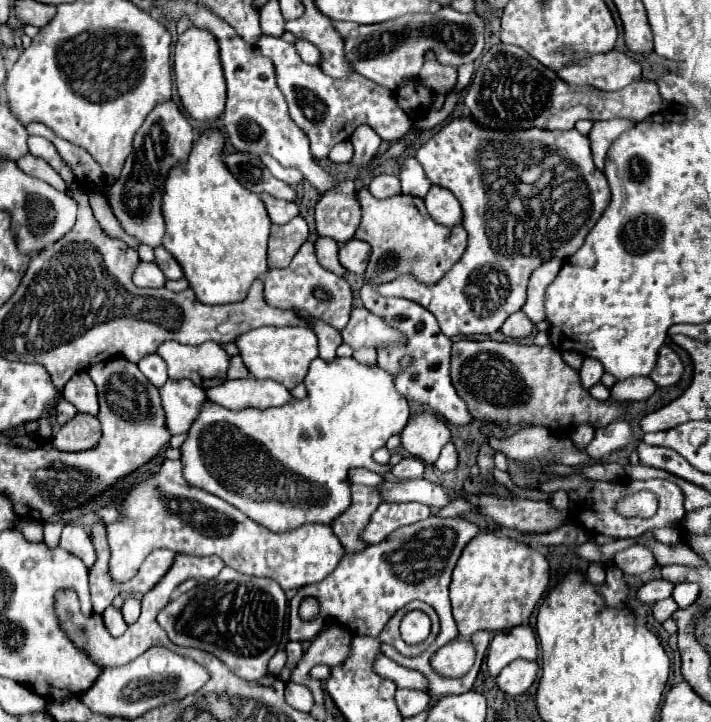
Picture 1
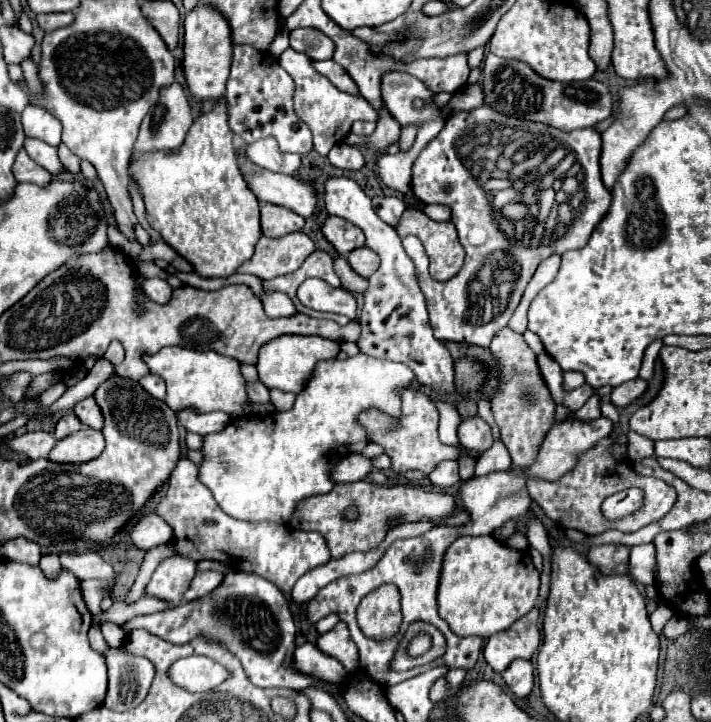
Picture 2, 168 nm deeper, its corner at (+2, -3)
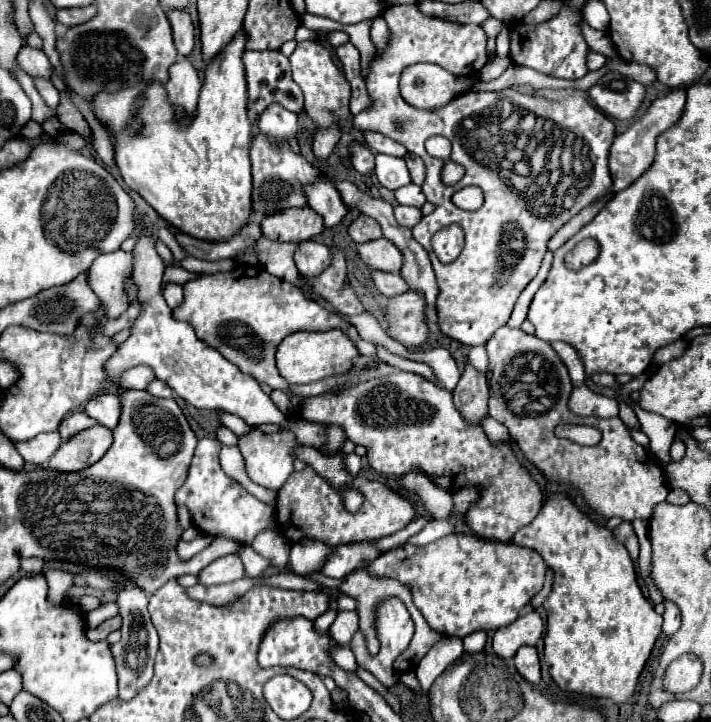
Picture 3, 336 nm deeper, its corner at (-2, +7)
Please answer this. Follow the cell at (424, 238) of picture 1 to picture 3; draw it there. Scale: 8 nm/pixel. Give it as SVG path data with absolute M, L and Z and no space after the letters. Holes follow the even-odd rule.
M448 224L432 236L432 248L440 262L454 262L464 246L464 230L458 224Z

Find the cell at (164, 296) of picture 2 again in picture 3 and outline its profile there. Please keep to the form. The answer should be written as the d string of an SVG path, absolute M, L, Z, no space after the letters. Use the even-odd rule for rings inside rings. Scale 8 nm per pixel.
M168 282L164 286L164 300L168 302L170 308L176 308L182 302L182 286L174 284L174 282Z

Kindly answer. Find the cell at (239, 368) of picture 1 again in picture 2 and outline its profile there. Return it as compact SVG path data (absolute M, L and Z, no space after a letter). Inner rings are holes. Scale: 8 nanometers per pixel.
M256 382L256 384L246 384L248 386L248 396L252 402L256 404L268 404L270 402L270 394L268 394L268 388L262 384L262 382Z

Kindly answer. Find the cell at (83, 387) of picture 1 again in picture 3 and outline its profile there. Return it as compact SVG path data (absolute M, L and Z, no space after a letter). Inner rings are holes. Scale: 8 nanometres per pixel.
M104 392L100 396L94 396L88 404L86 404L86 414L90 418L94 418L98 424L106 426L106 428L114 428L118 424L118 416L120 416L120 400L116 394Z

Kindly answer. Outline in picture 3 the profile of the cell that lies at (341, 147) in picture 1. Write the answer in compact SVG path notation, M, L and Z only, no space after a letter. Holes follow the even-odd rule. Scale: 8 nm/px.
M350 142L348 144L350 150L350 162L353 168L361 174L370 174L375 167L375 156L370 152L368 146L360 144L360 142Z

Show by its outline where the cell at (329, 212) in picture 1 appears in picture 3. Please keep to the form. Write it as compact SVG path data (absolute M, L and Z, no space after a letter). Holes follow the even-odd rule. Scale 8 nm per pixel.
M360 214L356 220L350 222L348 234L350 234L350 238L354 242L370 242L370 240L382 238L382 232L380 232L378 222L374 218L366 216L366 214Z

